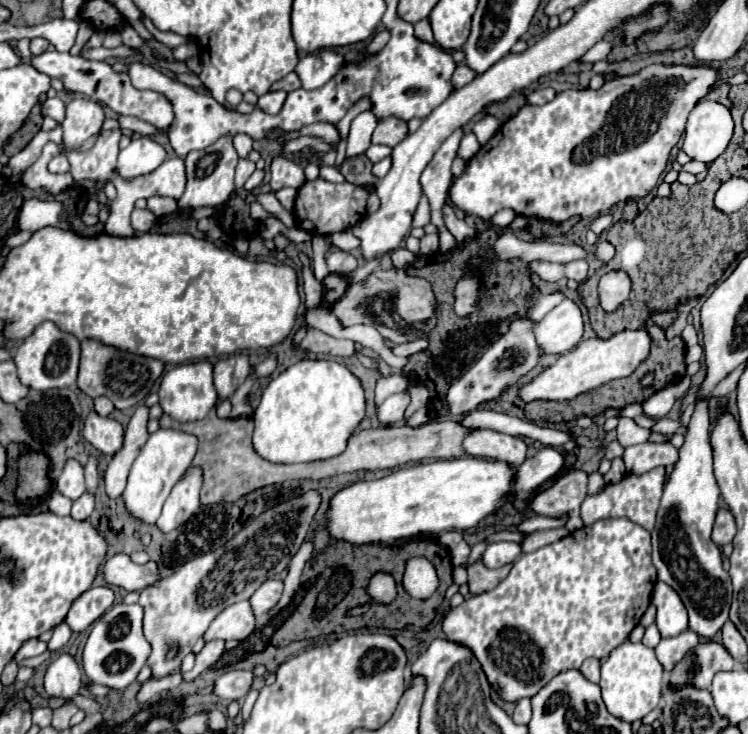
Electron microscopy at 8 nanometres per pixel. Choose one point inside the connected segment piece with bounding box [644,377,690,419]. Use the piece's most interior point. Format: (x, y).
(660, 403)

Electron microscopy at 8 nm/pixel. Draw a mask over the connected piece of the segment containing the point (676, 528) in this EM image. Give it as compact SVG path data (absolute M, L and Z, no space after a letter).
M700 401L690 419L686 443L680 449L680 459L664 487L656 527L652 531L652 561L658 571L658 581L668 583L686 605L690 615L690 629L706 639L712 639L728 619L732 583L730 575L722 569L722 553L710 539L720 489L712 471L708 421L708 403Z

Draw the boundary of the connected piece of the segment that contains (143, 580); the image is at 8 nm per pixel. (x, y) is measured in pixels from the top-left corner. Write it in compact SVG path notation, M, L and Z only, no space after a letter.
M116 553L104 561L100 567L102 579L110 587L122 587L126 591L142 591L148 585L158 581L156 563L150 561L146 565L136 565L124 553Z

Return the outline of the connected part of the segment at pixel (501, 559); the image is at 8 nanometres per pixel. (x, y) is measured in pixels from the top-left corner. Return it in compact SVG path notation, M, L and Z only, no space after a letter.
M500 541L500 543L492 543L486 551L484 551L484 565L490 569L498 569L504 567L508 563L514 563L518 557L522 555L520 543L510 543L510 541Z

